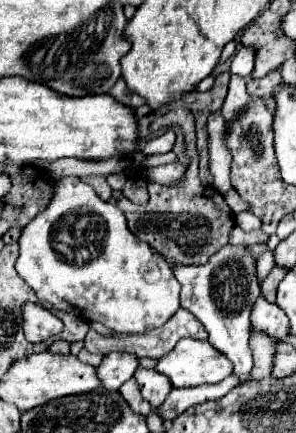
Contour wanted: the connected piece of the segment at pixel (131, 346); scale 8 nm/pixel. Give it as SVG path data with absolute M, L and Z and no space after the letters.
M178 309L178 313L174 313L174 317L170 317L170 321L166 321L166 325L162 325L158 329L152 329L148 333L140 333L140 335L136 335L136 333L102 335L102 333L96 333L94 329L90 329L88 335L84 337L84 347L90 353L102 353L102 355L108 355L112 351L128 351L128 353L136 353L138 357L154 357L154 359L160 359L166 353L170 353L174 349L174 345L180 339L184 339L184 337L192 337L192 339L206 341L206 329L202 329L202 323L192 313L186 313L186 309Z

